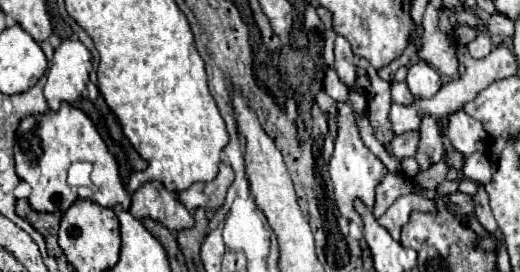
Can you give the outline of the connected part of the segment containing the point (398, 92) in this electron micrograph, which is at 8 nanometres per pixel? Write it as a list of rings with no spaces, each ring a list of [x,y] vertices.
[[[392,84],[392,100],[396,104],[412,104],[414,96],[406,88],[406,84]]]

